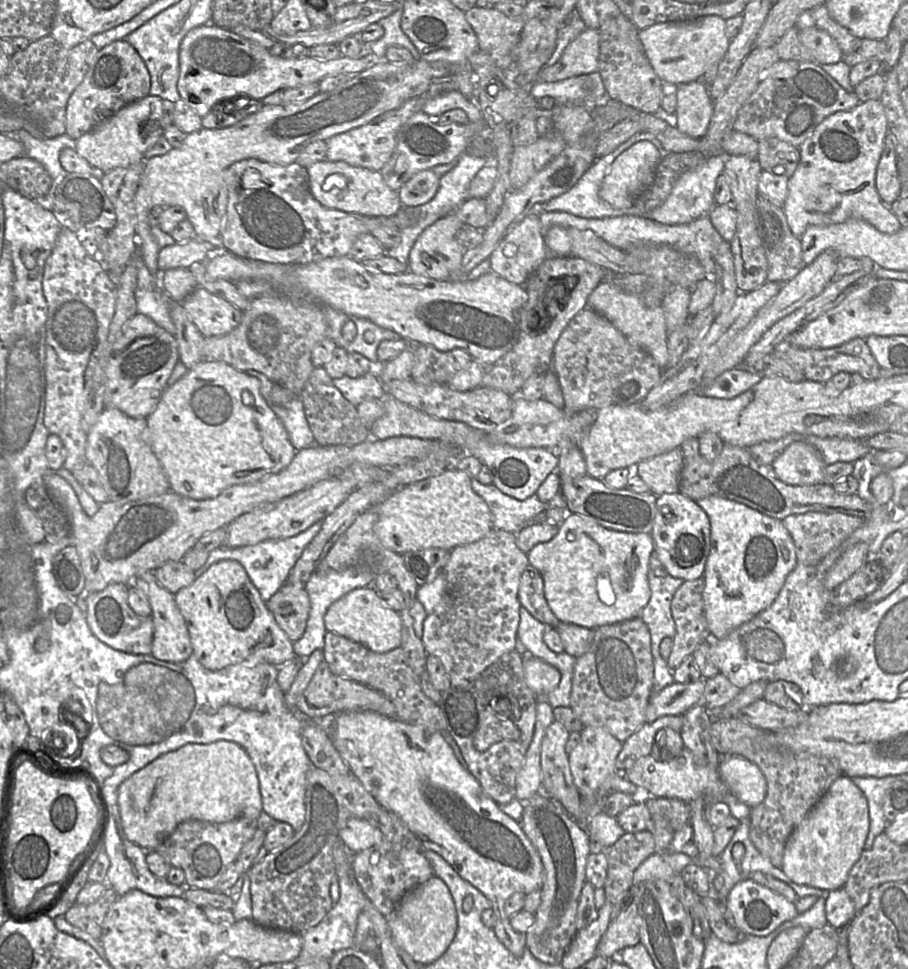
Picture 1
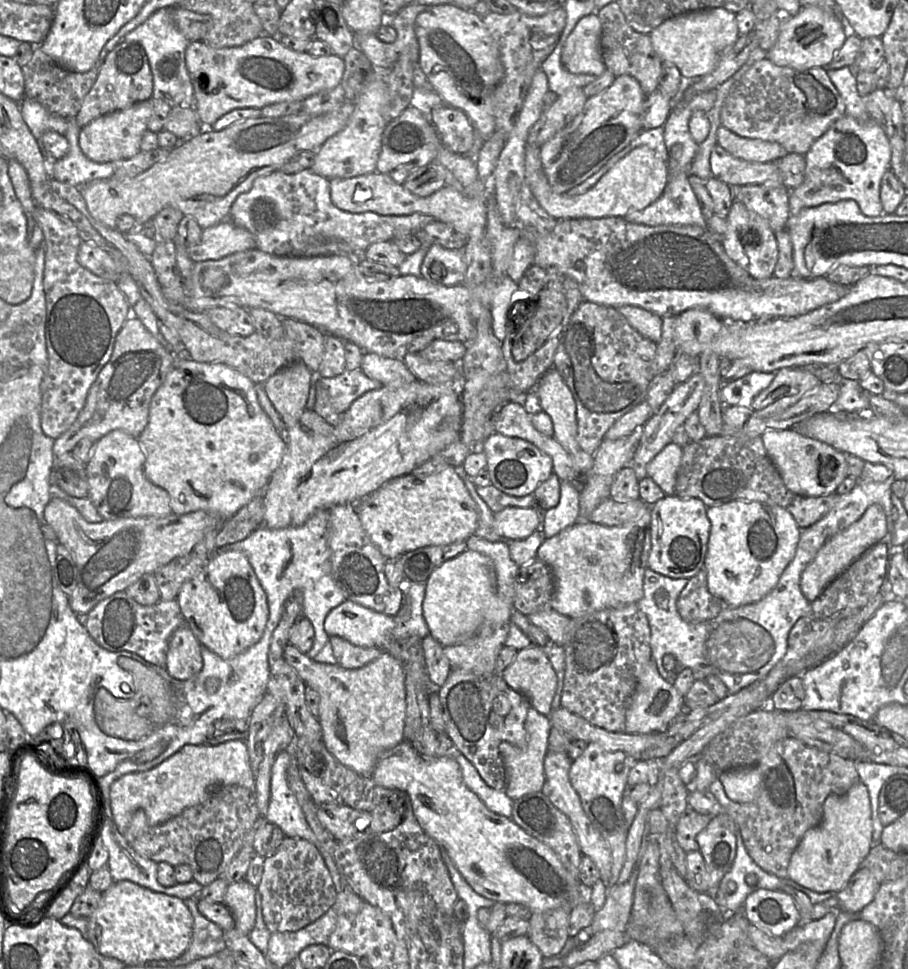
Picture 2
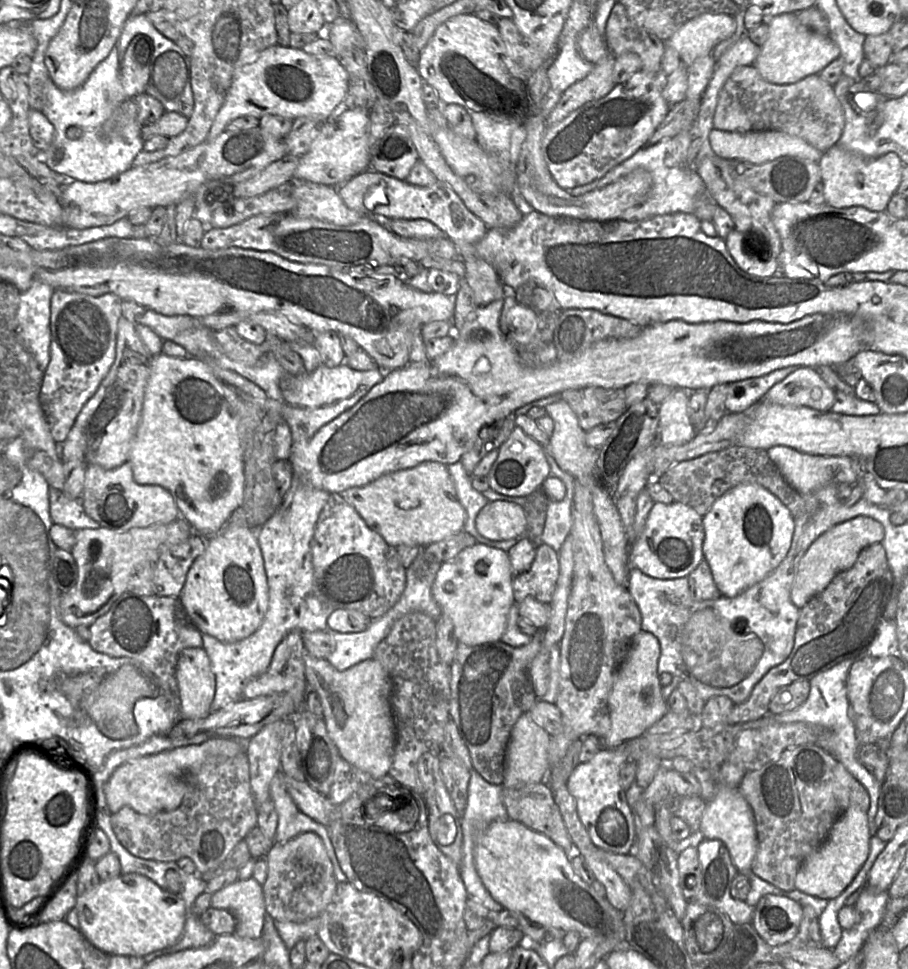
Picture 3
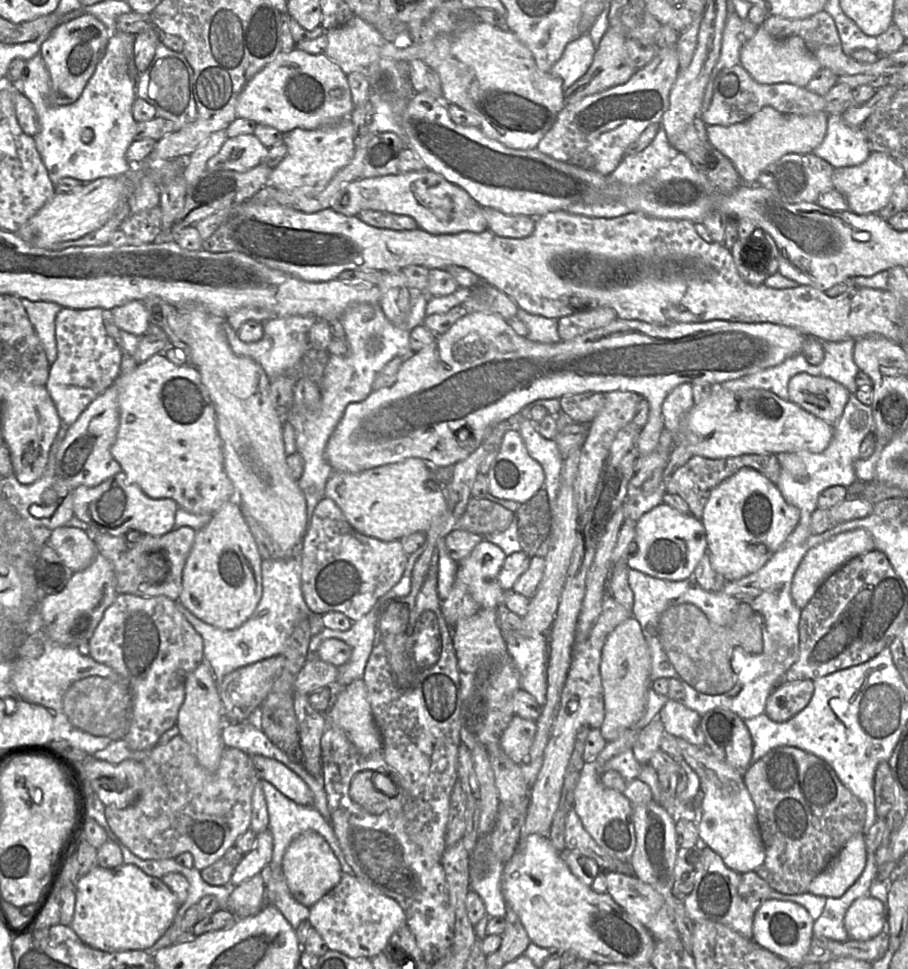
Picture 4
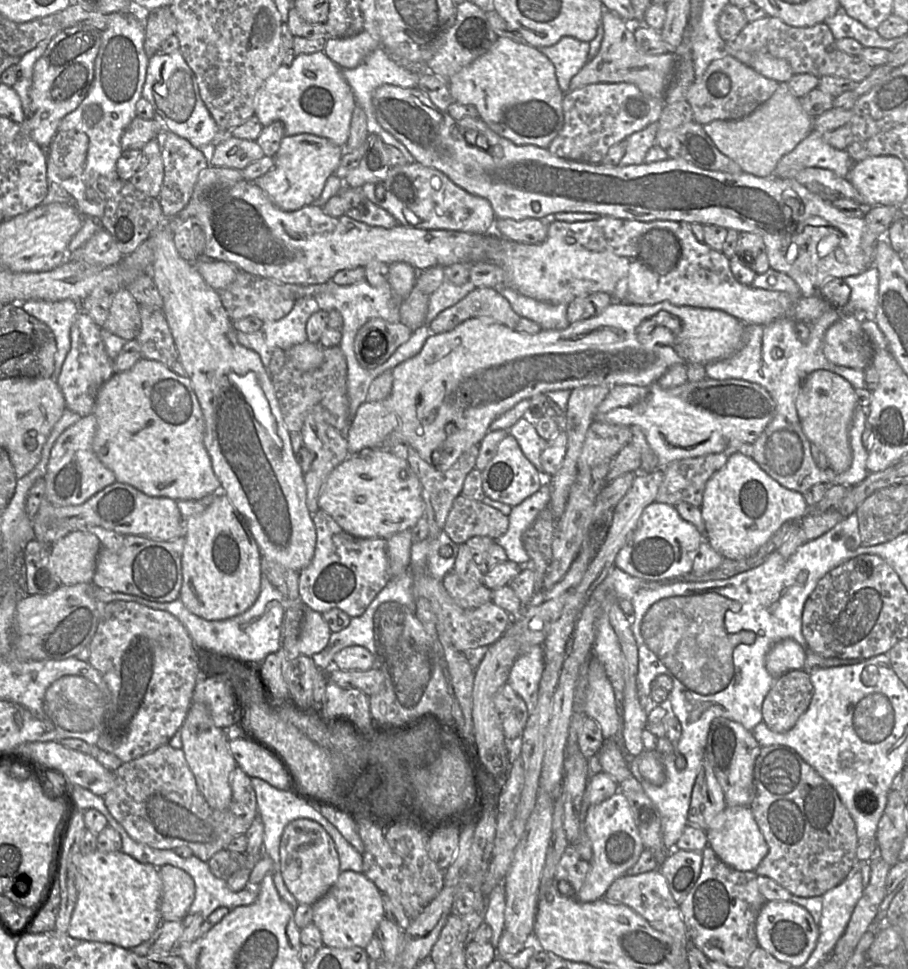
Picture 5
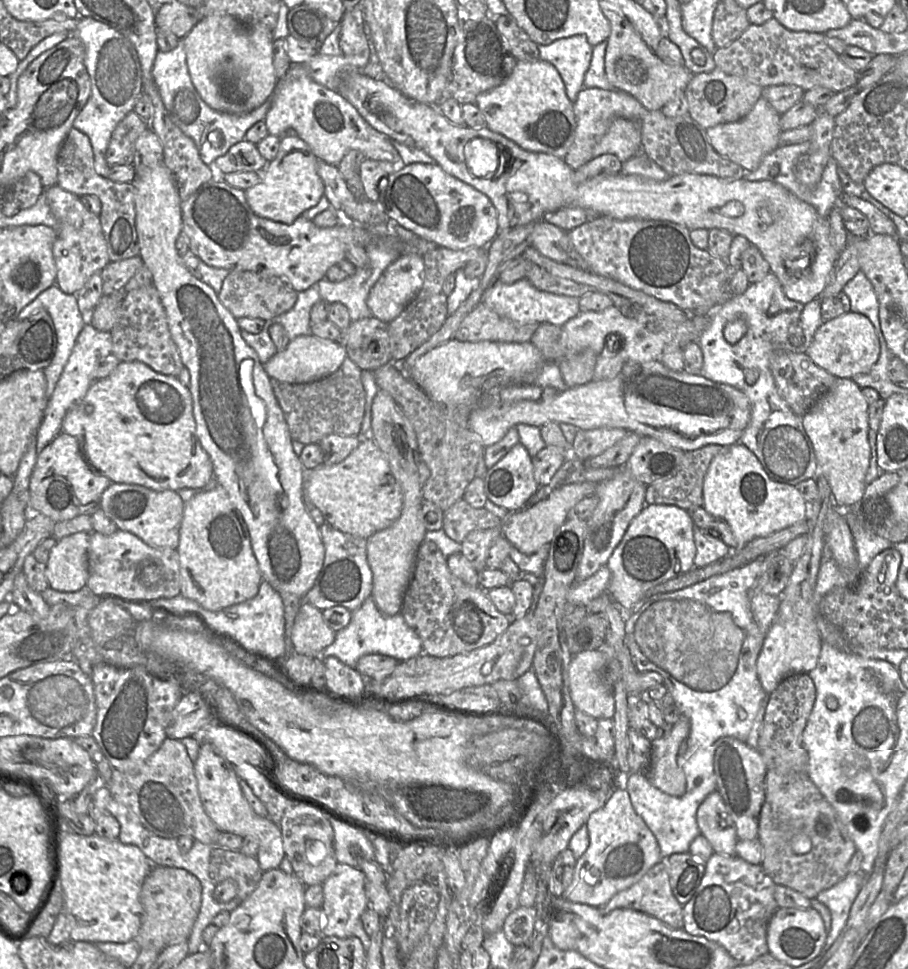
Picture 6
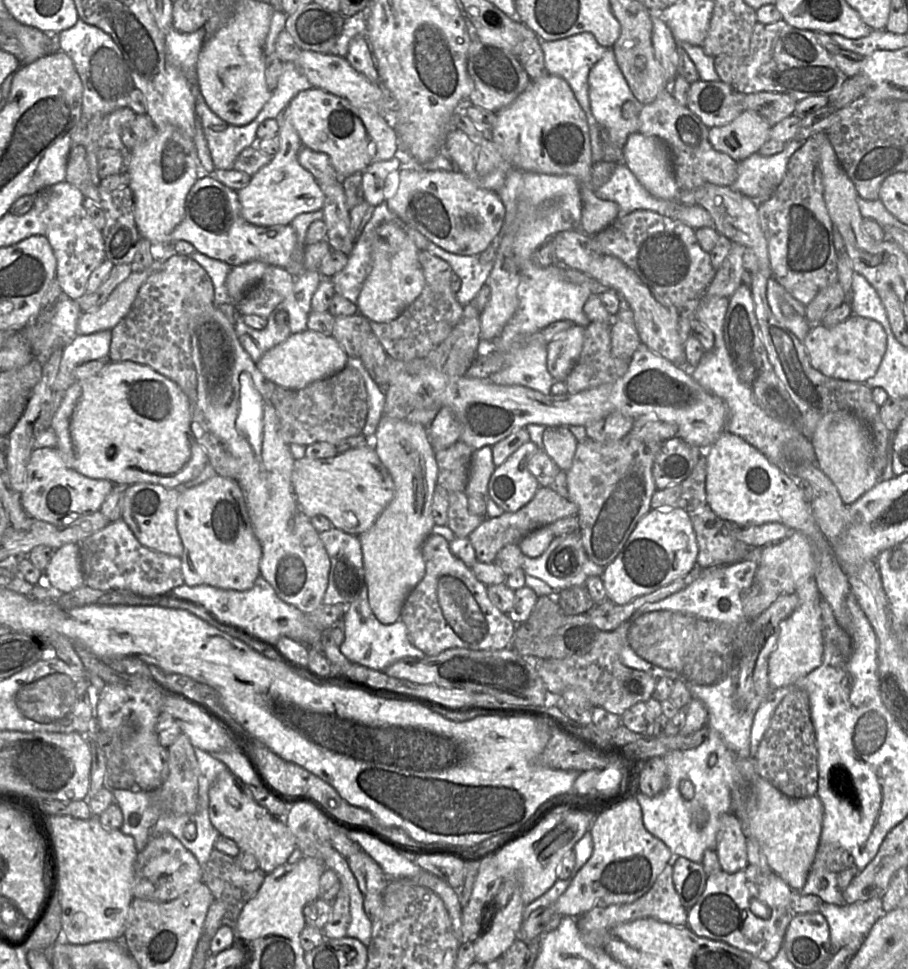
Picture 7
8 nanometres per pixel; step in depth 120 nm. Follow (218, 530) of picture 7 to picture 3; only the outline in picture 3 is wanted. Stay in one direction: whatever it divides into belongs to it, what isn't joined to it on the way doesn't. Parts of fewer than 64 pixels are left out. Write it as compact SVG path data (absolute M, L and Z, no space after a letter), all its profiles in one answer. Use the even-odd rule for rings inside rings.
M227 520L217 533L206 540L205 550L189 568L179 595L179 601L196 628L222 642L236 642L253 634L268 608L267 578L256 532L244 524L228 524Z

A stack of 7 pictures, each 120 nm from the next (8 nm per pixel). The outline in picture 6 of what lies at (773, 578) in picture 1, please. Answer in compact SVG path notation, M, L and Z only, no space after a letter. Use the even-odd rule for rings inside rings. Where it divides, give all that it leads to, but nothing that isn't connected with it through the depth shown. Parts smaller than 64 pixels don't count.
M740 441L713 458L704 479L703 499L703 508L729 525L740 546L807 519L808 503L797 487L771 479L755 454Z

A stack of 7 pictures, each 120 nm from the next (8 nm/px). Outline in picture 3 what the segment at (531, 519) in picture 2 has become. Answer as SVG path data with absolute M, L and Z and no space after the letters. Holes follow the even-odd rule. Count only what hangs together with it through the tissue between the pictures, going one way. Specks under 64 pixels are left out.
M503 500L489 502L476 518L478 532L494 541L519 539L525 534L526 527L523 506Z

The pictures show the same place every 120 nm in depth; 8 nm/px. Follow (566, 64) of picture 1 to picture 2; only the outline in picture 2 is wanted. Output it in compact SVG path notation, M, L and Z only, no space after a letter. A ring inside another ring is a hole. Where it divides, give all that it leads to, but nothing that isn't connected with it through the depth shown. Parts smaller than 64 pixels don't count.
M597 11L580 19L563 47L562 65L571 73L600 76L606 69L600 48L601 33Z

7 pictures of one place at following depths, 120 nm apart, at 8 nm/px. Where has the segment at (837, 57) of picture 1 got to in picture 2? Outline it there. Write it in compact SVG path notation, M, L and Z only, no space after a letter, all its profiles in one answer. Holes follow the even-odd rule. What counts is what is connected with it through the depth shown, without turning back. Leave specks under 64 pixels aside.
M813 5L803 6L790 18L783 19L778 39L767 51L766 58L777 66L803 71L814 67L827 67L845 44L847 36L841 22L832 14Z

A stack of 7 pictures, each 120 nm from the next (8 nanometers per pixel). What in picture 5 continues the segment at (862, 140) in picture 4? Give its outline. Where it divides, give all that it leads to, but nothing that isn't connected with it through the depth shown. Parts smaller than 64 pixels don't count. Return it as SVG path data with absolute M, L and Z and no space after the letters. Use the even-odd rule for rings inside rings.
M812 131L790 153L778 162L772 176L785 178L785 171L802 168L823 168L847 178L852 161L846 150L839 150L826 143L822 134Z

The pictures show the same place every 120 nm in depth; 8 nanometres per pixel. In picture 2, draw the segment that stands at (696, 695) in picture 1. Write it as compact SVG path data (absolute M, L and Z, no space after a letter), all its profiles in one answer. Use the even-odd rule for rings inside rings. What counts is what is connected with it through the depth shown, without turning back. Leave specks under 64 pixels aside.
M651 659L642 669L634 694L626 710L626 733L663 732L685 710L684 696L672 683L665 681Z

